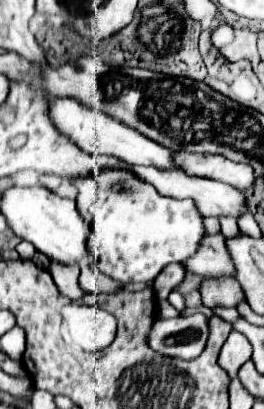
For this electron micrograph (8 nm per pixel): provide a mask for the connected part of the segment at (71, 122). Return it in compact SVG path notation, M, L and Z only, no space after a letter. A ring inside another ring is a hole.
M49 97L49 107L51 107L49 119L53 121L53 125L57 125L59 133L65 133L65 137L69 137L85 153L111 155L131 165L155 165L161 169L177 169L169 149L157 145L155 141L149 141L145 135L137 133L135 129L121 125L121 121L113 121L113 117L107 117L107 113L101 113L97 109L85 109L85 105L73 101L73 97L61 97L61 99Z

